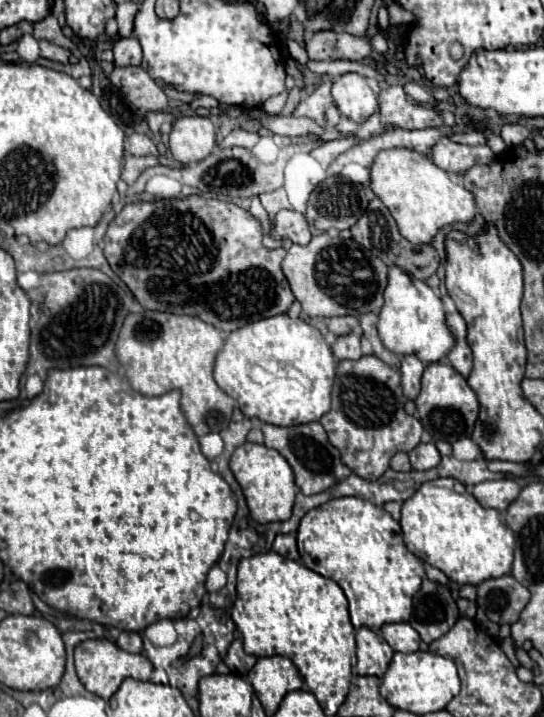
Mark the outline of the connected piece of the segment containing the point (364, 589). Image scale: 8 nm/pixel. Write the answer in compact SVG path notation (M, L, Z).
M361 497L331 499L321 507L311 509L301 519L297 531L297 543L299 543L301 563L307 569L339 583L339 587L349 599L349 615L355 629L367 627L379 633L379 629L385 623L409 621L413 611L413 595L415 591L419 591L419 583L423 581L425 571L421 561L405 547L401 525L383 507L377 507L371 501L365 501Z

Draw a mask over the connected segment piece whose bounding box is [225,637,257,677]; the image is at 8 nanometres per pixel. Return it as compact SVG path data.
M239 637L231 643L231 647L227 651L227 657L225 657L225 665L231 669L231 673L241 675L241 677L245 677L247 671L251 671L251 667L255 665L255 661L257 661L257 657L247 655L243 651L243 641Z

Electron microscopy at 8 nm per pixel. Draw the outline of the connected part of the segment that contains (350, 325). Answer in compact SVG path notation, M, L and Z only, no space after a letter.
M349 315L331 317L331 319L327 319L327 327L329 327L331 333L335 333L339 337L339 335L347 335L351 331L357 331L359 329L359 319L357 317L349 317Z

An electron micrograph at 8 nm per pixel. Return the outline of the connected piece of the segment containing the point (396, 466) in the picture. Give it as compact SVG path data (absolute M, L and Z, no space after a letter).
M397 453L397 455L391 459L391 469L393 469L393 471L411 471L409 455L407 455L407 453Z

